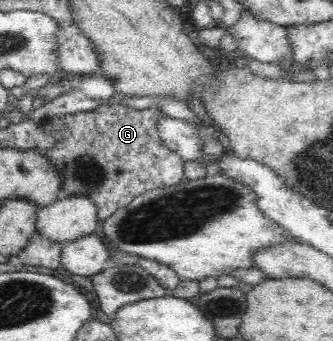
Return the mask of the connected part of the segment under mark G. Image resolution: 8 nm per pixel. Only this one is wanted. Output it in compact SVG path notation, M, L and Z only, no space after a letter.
M108 104L40 122L41 130L55 135L57 141L42 154L61 177L61 195L87 197L97 207L97 218L105 220L145 191L182 182L182 158L164 145L157 132L158 118L163 115L156 106L137 110Z

